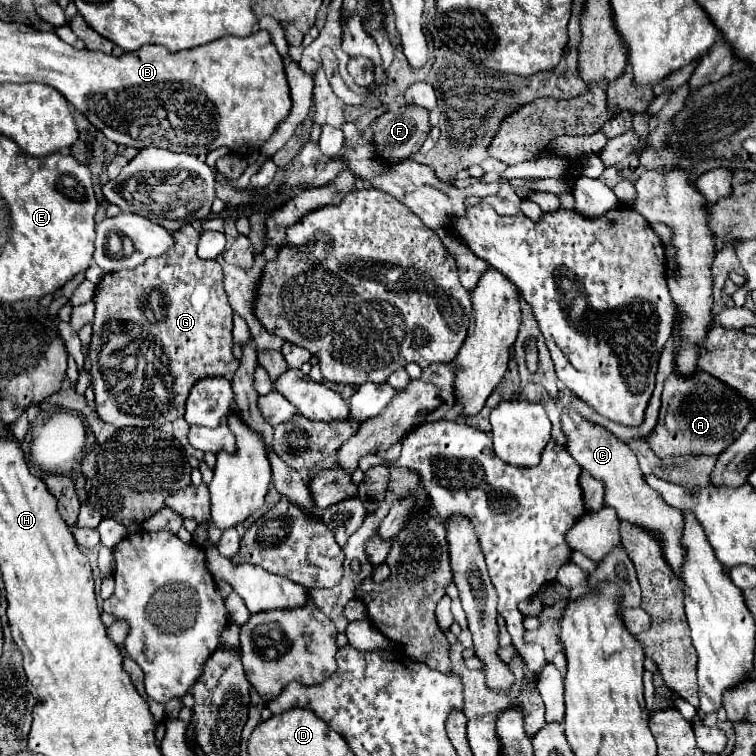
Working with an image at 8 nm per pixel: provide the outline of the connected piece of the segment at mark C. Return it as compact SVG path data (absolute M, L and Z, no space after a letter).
M563 410L561 424L563 424L563 432L567 436L569 454L579 462L579 466L583 470L587 470L593 478L597 478L605 484L605 504L617 512L619 520L627 520L627 522L643 528L645 532L651 532L659 540L669 568L677 576L681 576L681 568L683 568L685 554L687 554L683 548L683 542L681 542L683 528L685 528L683 512L671 508L659 496L659 492L655 492L655 490L651 490L651 486L647 486L647 482L643 480L643 472L639 470L637 456L631 452L631 448L627 444L617 440L613 434L609 434L601 426L583 420L577 412Z

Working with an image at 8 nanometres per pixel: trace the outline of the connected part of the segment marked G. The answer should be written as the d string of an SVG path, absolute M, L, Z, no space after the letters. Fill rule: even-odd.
M187 224L179 230L173 232L175 236L175 244L159 258L151 258L147 260L145 264L137 266L135 270L119 270L119 272L111 272L111 274L105 274L103 280L97 284L97 292L95 292L95 318L93 318L93 336L91 336L91 344L89 344L89 360L91 360L91 382L93 382L93 392L95 392L95 404L97 404L97 412L99 412L99 418L103 422L107 422L107 412L109 408L115 410L115 416L117 416L117 404L115 404L115 398L111 394L111 388L179 388L179 400L177 400L177 406L185 406L185 400L189 396L189 390L191 386L203 378L203 376L227 376L231 372L237 370L239 362L233 358L231 354L231 344L233 344L233 336L231 336L231 306L227 302L227 294L225 294L225 288L223 288L223 268L217 260L199 260L197 256L197 242L199 242L199 232ZM141 350L153 350L153 368L147 368L147 364L141 364Z

